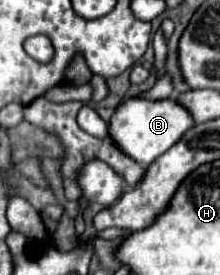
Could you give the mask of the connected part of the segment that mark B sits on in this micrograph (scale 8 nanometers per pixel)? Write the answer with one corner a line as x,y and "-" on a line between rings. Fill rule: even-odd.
175,98
165,100
129,100
121,104
121,108
111,118
111,138
123,152
127,152
133,160
137,160
143,166
149,166
153,160
157,160
163,152
167,152
173,144
179,142
179,138
193,126
193,116
187,108
183,108

